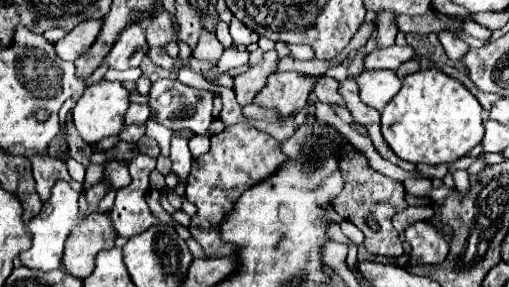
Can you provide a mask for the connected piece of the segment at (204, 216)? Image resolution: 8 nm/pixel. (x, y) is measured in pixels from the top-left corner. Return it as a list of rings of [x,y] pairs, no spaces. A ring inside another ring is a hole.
[[[250,122],[226,126],[220,134],[214,134],[210,138],[210,150],[192,160],[186,198],[198,208],[198,212],[196,216],[192,216],[188,230],[192,232],[194,240],[202,246],[206,258],[232,256],[234,246],[222,242],[218,236],[220,220],[232,210],[232,204],[244,190],[270,176],[274,170],[278,170],[278,166],[284,160],[286,156],[282,154],[280,144],[270,134],[254,128]]]

